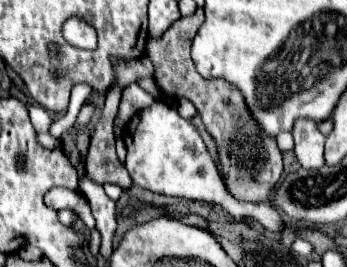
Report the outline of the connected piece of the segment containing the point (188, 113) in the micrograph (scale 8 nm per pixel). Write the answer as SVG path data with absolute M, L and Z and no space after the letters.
M178 100L176 110L178 110L178 114L180 114L182 118L186 118L186 120L192 120L192 118L198 114L196 106L194 106L190 100Z

